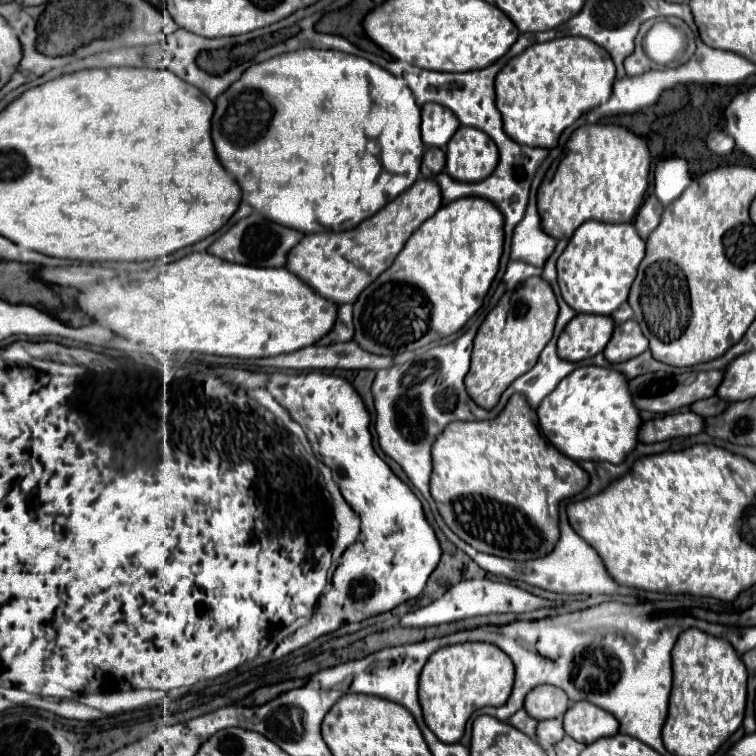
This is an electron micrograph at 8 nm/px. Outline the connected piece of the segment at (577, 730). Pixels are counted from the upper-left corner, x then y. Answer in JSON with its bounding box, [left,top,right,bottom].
[564,701,618,743]

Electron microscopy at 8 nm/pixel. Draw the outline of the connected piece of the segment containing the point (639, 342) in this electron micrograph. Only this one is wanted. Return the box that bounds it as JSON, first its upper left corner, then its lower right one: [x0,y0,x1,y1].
[604,321,648,363]

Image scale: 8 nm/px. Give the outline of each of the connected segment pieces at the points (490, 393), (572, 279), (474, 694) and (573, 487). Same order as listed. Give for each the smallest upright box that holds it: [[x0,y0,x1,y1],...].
[[466,277,556,409],[558,221,646,315],[420,643,514,743],[430,393,590,561]]

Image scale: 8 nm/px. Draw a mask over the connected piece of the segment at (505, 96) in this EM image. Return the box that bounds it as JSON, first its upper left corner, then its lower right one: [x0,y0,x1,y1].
[496,37,616,149]

